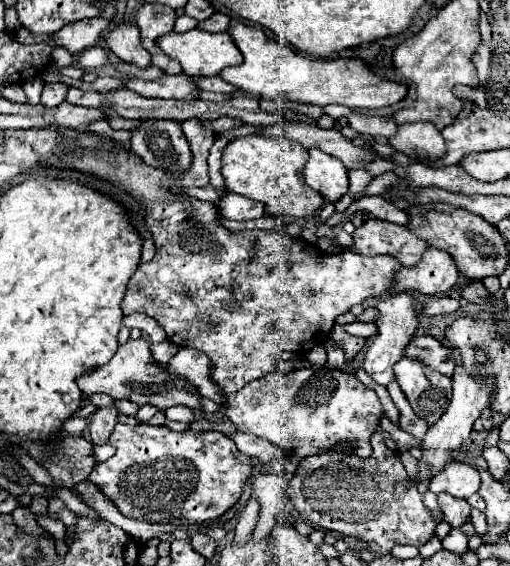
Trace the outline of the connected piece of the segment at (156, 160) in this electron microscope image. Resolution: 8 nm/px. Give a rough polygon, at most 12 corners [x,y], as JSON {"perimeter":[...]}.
{"perimeter":[[148,119],[132,131],[146,165],[180,175],[192,165],[176,121]]}

